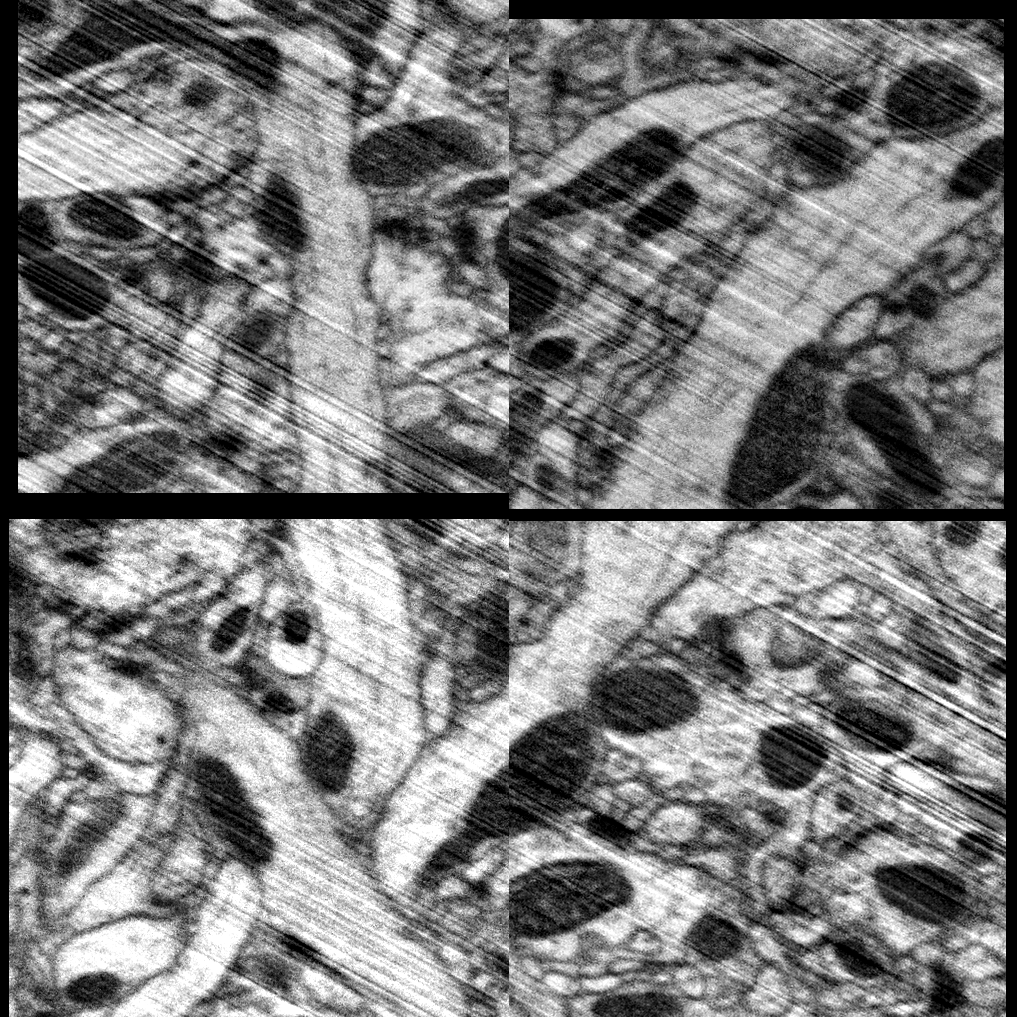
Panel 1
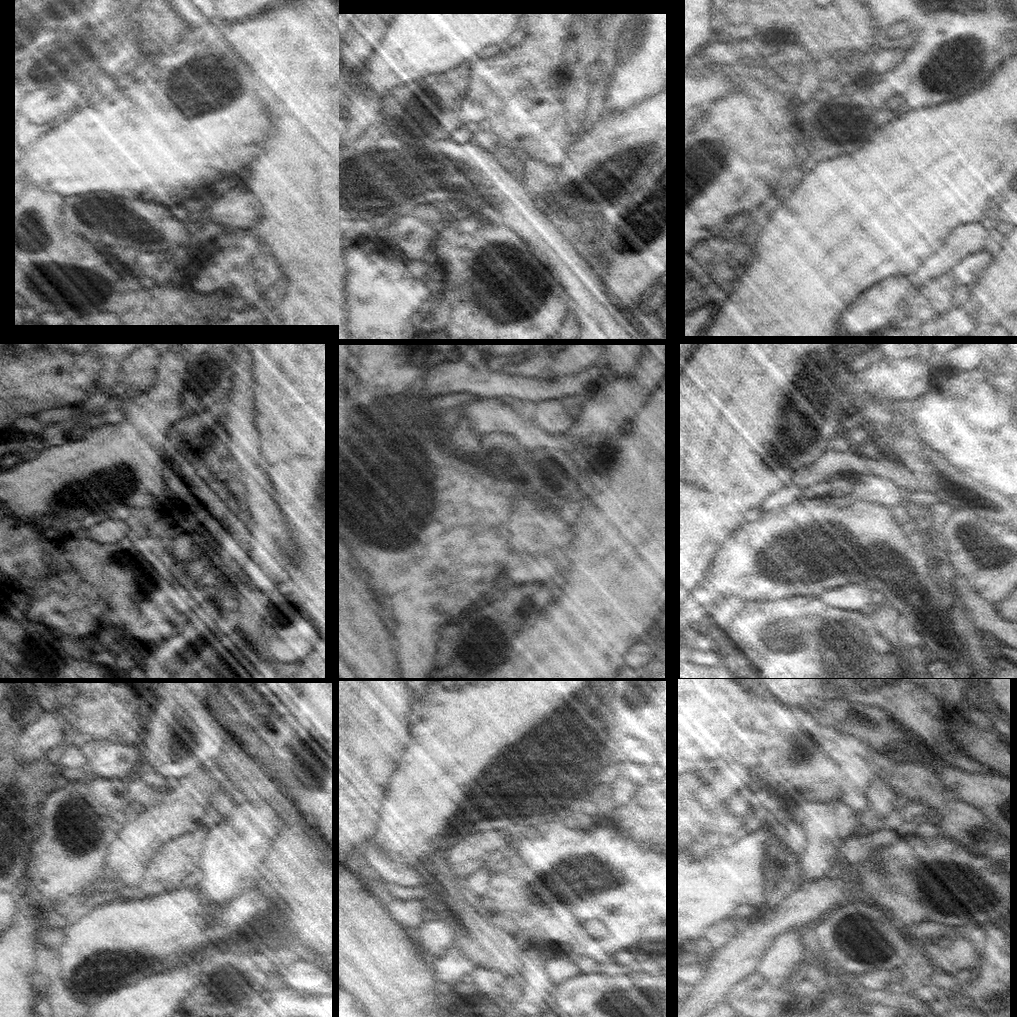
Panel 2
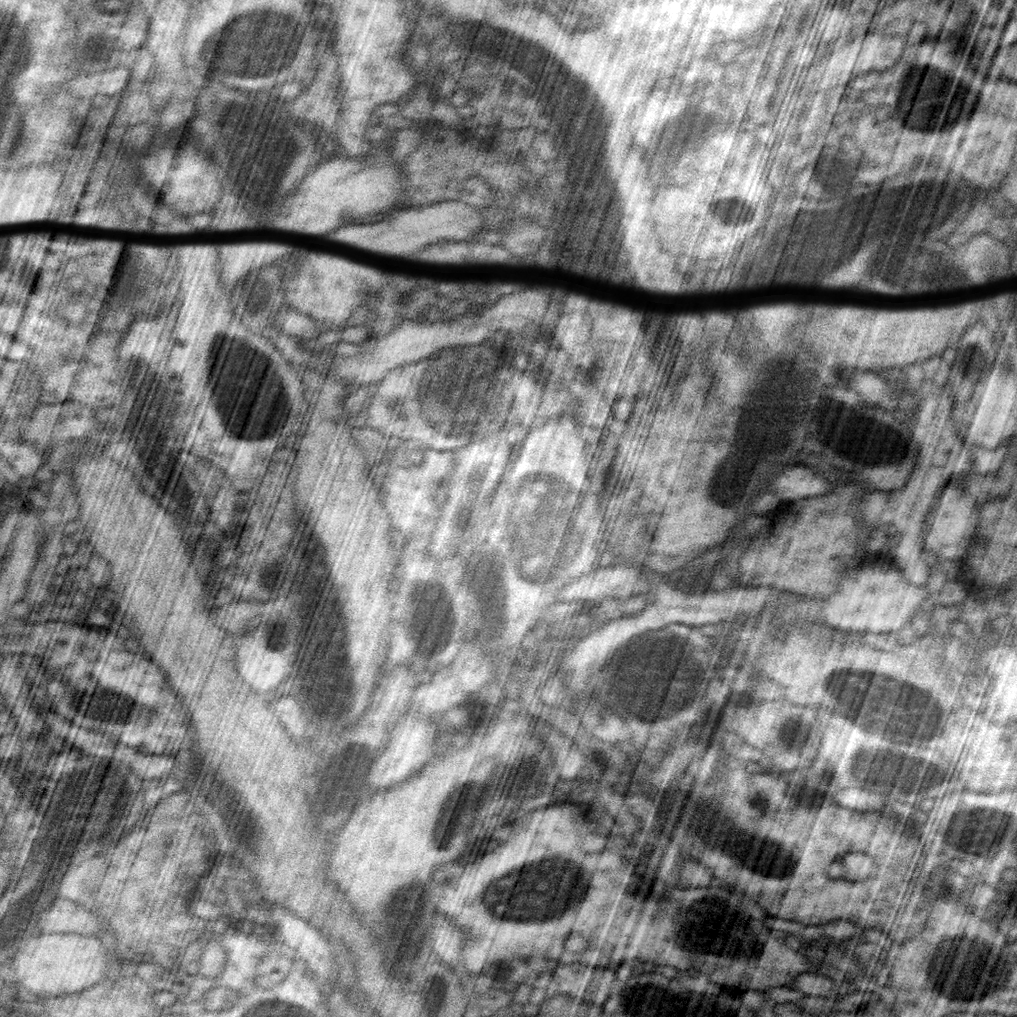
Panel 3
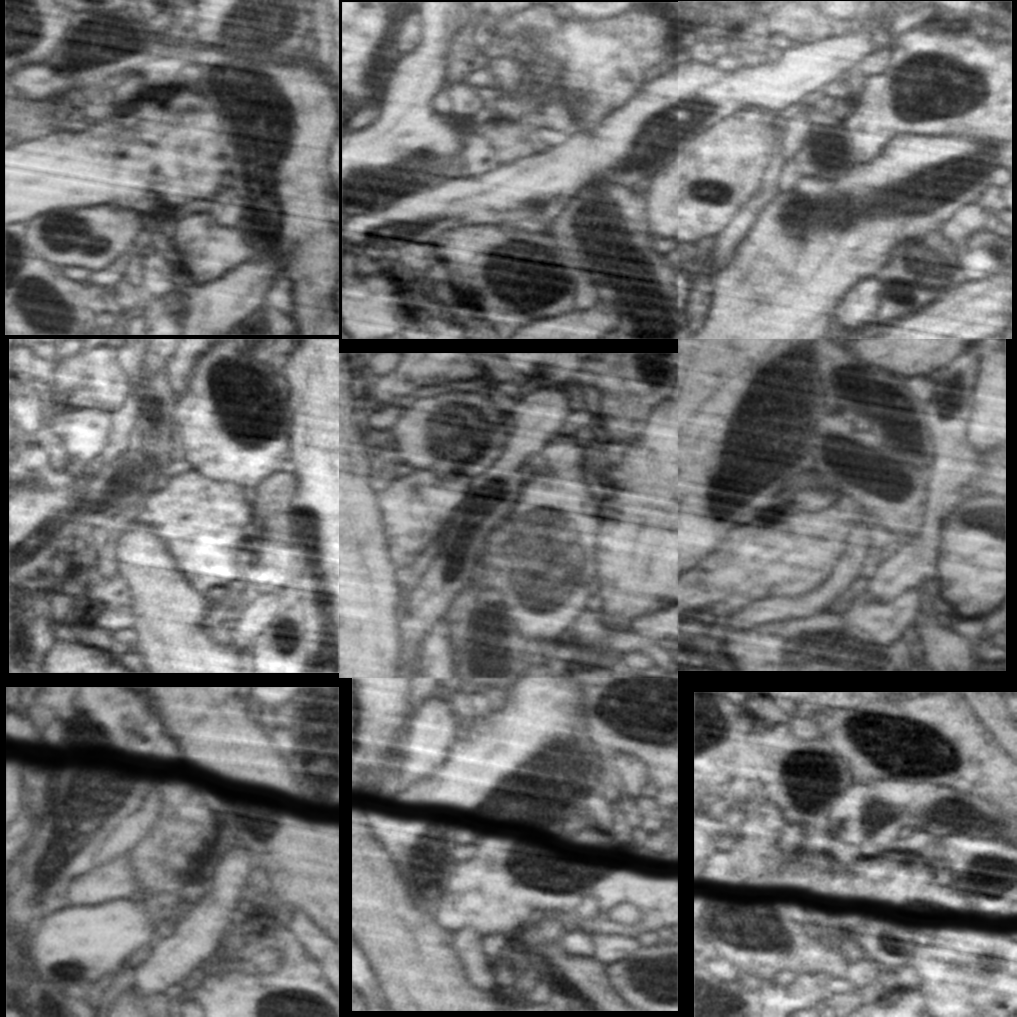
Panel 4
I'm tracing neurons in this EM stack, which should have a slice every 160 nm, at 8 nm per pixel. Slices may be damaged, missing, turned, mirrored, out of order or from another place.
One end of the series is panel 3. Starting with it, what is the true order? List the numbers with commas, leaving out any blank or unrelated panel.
3, 4, 1, 2

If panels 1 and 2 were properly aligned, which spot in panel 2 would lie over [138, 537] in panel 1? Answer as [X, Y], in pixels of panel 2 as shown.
[115, 531]

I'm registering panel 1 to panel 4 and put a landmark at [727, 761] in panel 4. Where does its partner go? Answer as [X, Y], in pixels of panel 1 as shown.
[703, 738]

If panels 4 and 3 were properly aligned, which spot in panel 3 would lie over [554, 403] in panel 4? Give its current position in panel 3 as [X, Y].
[557, 357]

